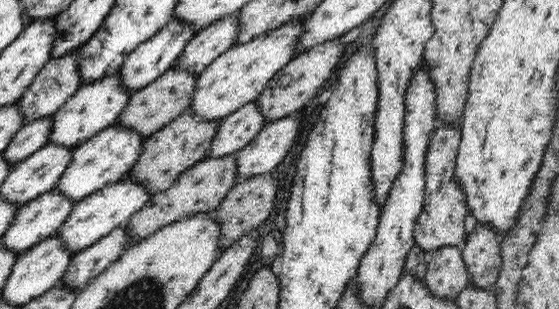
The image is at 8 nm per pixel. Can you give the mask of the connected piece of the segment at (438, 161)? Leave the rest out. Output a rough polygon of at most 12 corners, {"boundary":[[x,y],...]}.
{"boundary":[[438,120],[413,236],[428,255],[461,247],[467,207],[454,179],[459,121]]}

